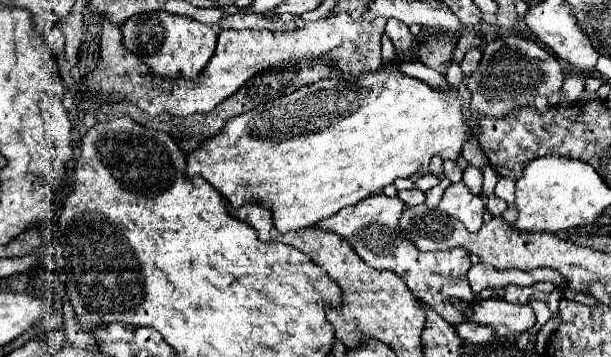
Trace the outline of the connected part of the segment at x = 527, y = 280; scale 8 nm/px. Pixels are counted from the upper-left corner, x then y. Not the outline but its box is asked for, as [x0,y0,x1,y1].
[467,263,559,295]

